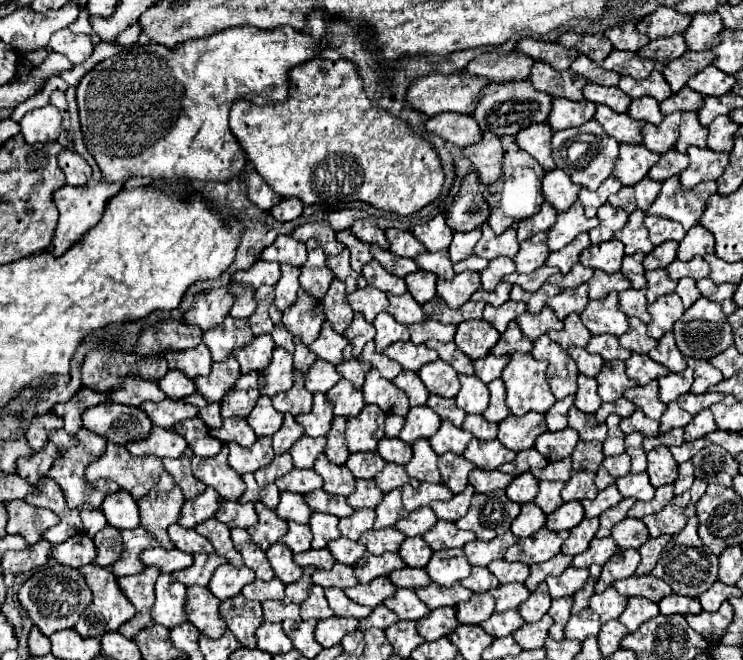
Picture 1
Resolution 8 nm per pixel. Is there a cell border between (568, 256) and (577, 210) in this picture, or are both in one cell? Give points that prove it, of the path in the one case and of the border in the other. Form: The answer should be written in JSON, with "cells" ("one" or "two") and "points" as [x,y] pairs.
{"cells":"two","points":[[551,251],[561,250],[582,232],[588,233]]}

